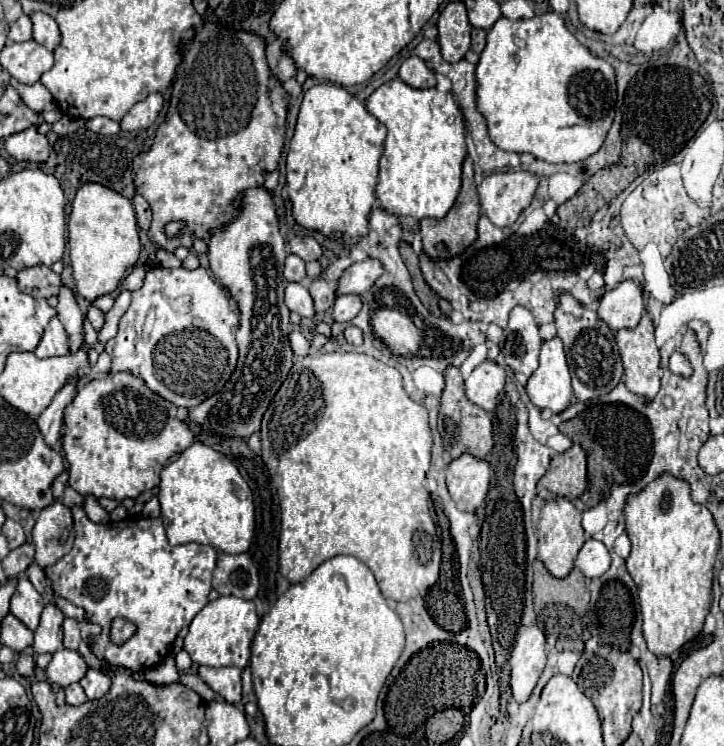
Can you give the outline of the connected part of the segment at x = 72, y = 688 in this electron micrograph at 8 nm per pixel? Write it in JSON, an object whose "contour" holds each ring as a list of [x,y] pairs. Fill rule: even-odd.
{"contour":[[[74,682],[74,684],[70,684],[68,688],[66,688],[66,702],[68,704],[72,704],[72,706],[76,706],[76,704],[84,704],[88,698],[86,698],[86,694],[84,694],[84,690],[82,690],[82,686],[78,684],[78,682]]]}

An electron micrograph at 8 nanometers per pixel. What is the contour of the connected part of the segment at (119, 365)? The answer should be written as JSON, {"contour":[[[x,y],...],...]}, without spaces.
{"contour":[[[154,266],[146,272],[142,288],[132,292],[132,302],[120,318],[118,334],[106,342],[106,352],[112,358],[110,374],[130,372],[142,378],[152,392],[166,398],[174,406],[194,408],[216,394],[234,372],[238,358],[236,330],[238,312],[228,300],[224,288],[220,288],[220,284],[202,266],[196,270]]]}

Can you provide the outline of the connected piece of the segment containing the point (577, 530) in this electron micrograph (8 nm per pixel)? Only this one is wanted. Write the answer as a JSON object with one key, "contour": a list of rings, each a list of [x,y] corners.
{"contour":[[[566,498],[548,500],[542,508],[538,522],[538,558],[544,562],[548,572],[556,578],[566,578],[574,568],[574,558],[584,544],[584,528],[582,528],[582,512]]]}

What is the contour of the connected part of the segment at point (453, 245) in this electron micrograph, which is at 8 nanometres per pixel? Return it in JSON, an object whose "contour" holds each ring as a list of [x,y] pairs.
{"contour":[[[466,156],[464,164],[462,164],[462,188],[460,188],[460,194],[458,194],[454,206],[450,208],[450,212],[440,220],[436,220],[436,218],[422,218],[420,220],[420,234],[422,234],[424,252],[432,258],[452,258],[452,256],[460,254],[466,246],[470,246],[476,240],[478,218],[480,218],[480,202],[478,202],[476,184],[474,184],[474,170],[472,170],[470,156]]]}

